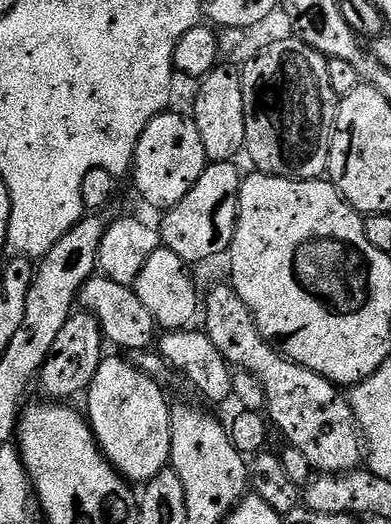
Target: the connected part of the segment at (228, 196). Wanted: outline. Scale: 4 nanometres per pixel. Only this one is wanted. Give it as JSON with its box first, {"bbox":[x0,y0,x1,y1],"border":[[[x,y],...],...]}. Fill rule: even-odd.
{"bbox":[159,162,243,264],"border":[[[209,162],[203,176],[199,176],[195,188],[191,188],[191,192],[187,192],[187,196],[183,196],[179,204],[164,211],[159,229],[160,241],[164,249],[175,252],[175,256],[179,256],[186,264],[196,264],[201,260],[206,260],[207,256],[228,251],[229,245],[233,243],[237,227],[237,197],[243,181],[243,174],[240,174],[235,167],[233,162]]]}

